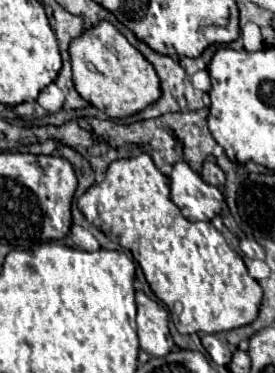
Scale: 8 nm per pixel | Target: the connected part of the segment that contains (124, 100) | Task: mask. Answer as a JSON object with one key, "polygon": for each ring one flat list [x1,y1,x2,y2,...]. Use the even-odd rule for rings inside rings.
{"polygon":[[102,20,94,28,86,30,82,36,70,42,70,60,72,60,72,80,76,92,102,110,109,119,125,119,146,106,152,106,160,96,160,80,154,66,126,40,126,36,108,20],[86,62,96,66,96,72,86,68]]}

